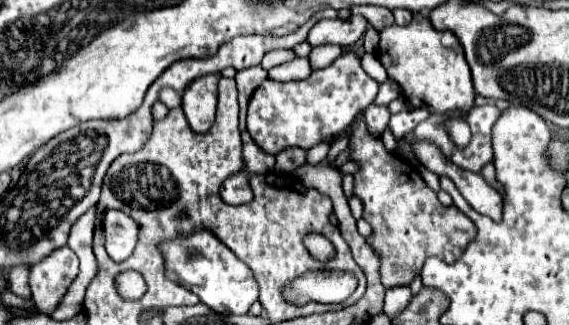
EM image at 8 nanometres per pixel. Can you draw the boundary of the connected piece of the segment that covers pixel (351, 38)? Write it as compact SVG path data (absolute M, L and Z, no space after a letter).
M350 16L348 20L322 20L318 22L306 42L310 42L310 46L322 46L322 44L336 44L336 46L352 46L364 32L366 32L368 20L362 16Z

